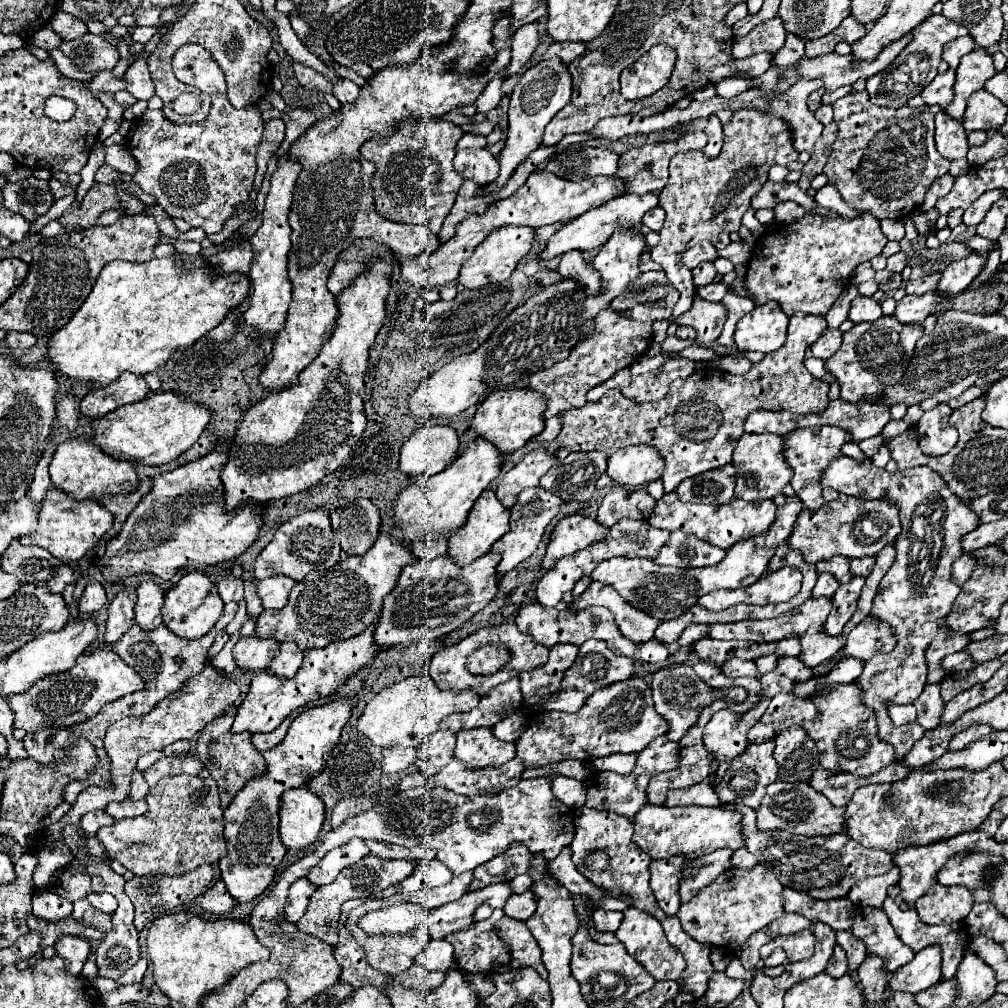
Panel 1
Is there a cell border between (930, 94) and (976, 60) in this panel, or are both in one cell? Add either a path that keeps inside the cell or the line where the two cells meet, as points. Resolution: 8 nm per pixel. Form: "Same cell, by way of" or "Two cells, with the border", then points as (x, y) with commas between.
Two cells, with the border (943, 109), (946, 109), (946, 106), (950, 102), (952, 102), (954, 97), (953, 85), (956, 81), (955, 71)

